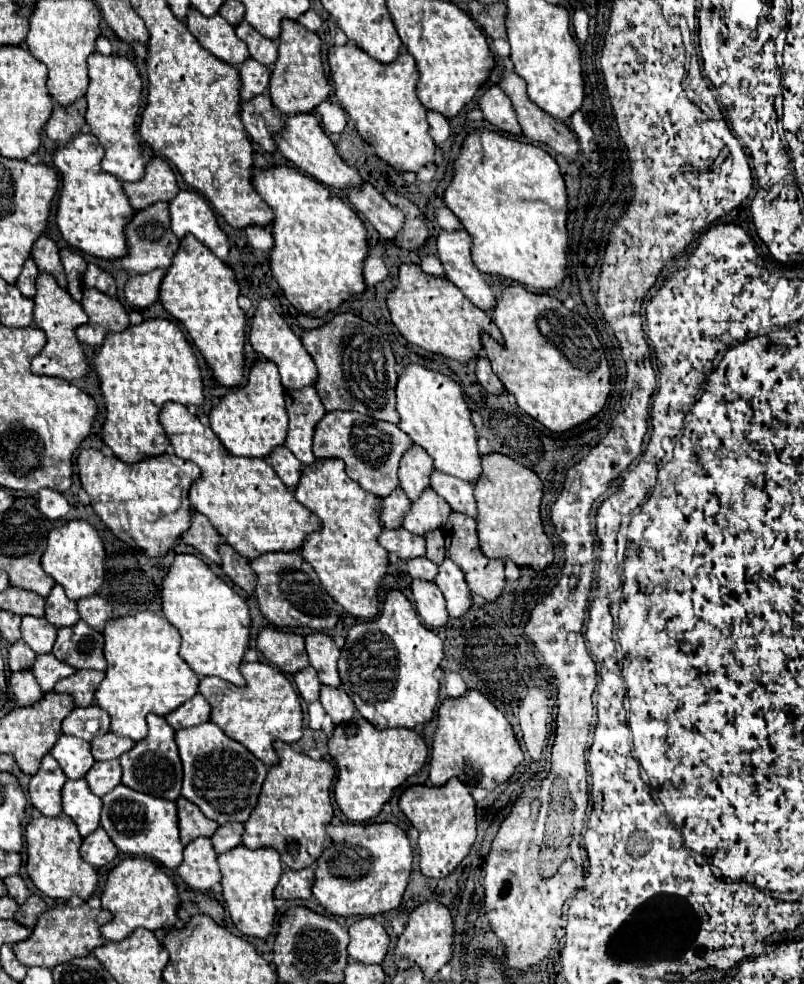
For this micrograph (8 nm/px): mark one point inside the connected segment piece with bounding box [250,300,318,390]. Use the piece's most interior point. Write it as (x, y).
(270, 336)

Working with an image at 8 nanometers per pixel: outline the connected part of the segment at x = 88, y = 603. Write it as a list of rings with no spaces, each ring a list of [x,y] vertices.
[[[88,596],[78,600],[80,618],[92,626],[96,632],[104,632],[108,620],[112,620],[112,606],[102,596]]]

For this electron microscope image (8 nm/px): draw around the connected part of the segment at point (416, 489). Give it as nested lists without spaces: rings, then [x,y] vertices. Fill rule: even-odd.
[[[416,444],[406,452],[400,464],[400,486],[410,500],[416,500],[426,488],[430,488],[430,474],[434,472],[434,460]]]

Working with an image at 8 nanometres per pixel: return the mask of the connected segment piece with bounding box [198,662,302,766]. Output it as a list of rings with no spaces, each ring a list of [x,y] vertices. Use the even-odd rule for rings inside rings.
[[[244,662],[240,670],[246,678],[246,688],[236,688],[234,684],[208,676],[200,680],[198,690],[212,704],[212,722],[218,724],[232,740],[244,744],[266,766],[274,766],[278,764],[274,740],[292,744],[302,738],[302,708],[298,694],[288,678],[272,664]]]

